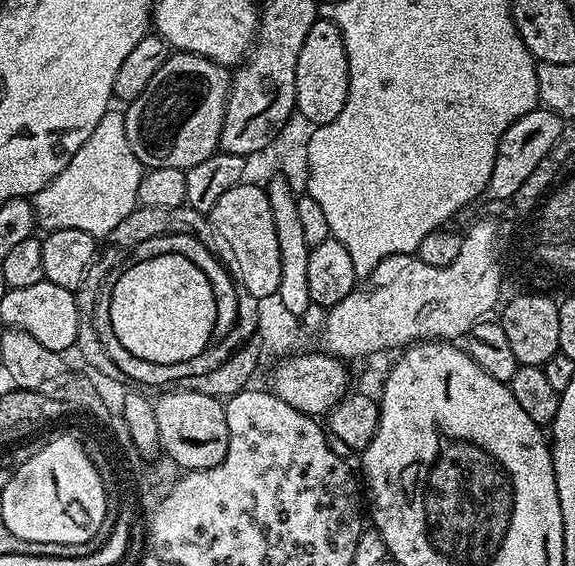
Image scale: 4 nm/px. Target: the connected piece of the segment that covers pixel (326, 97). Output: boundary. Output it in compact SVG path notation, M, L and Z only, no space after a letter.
M320 17L308 29L304 45L296 57L296 101L297 114L303 115L310 125L330 123L340 117L348 97L348 57L340 37L340 29L328 17Z

